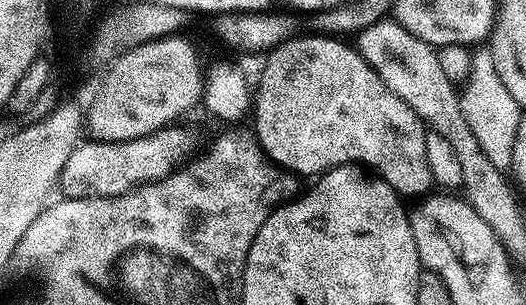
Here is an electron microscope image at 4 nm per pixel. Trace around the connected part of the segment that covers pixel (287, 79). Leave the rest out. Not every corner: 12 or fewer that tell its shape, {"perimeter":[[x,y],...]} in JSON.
{"perimeter":[[350,42],[266,52],[253,130],[284,172],[433,184],[423,120]]}

